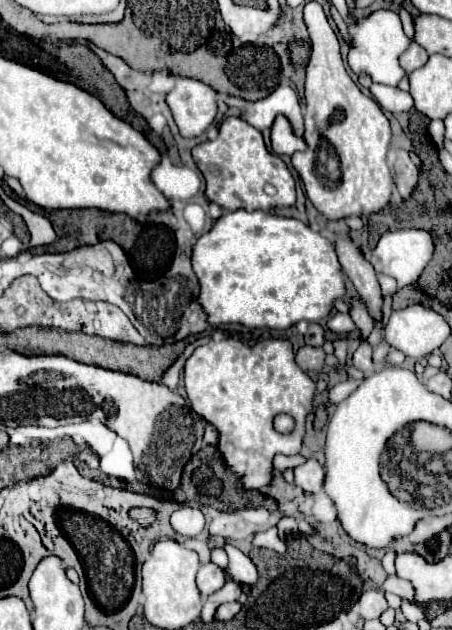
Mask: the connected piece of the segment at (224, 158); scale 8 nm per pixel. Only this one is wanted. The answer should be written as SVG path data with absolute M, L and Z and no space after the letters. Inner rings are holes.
M227 117L219 127L219 137L215 141L205 141L193 149L193 161L207 181L205 195L209 201L221 205L227 211L249 209L249 211L269 211L275 207L289 207L295 203L295 179L283 159L271 153L265 147L263 135L259 129L249 125L241 117ZM215 165L217 171L209 167ZM267 185L273 185L275 191L269 193Z

